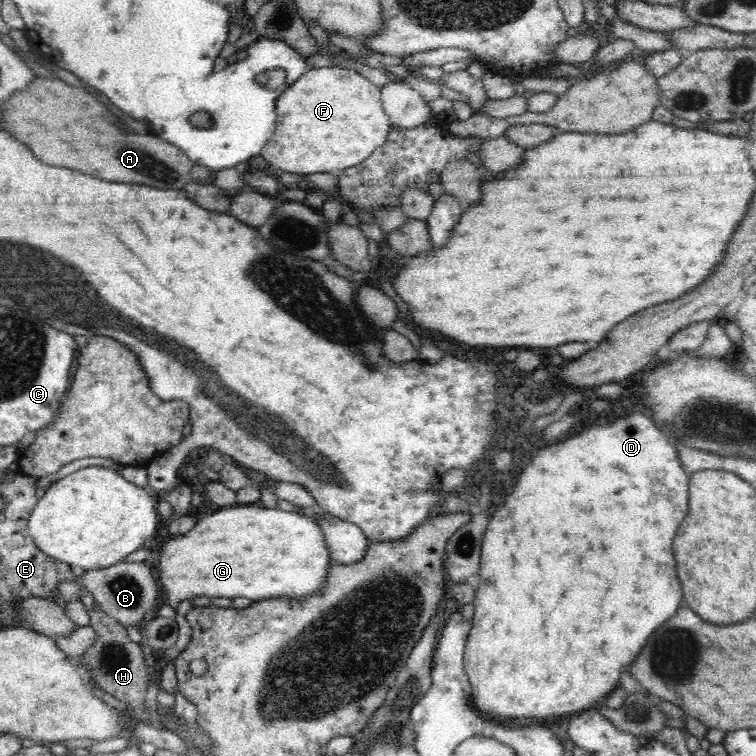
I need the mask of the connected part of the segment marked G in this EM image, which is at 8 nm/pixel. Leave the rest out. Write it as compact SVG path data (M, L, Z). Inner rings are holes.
M236 505L216 511L202 520L184 536L172 537L162 546L160 553L160 573L158 580L167 592L168 602L176 608L180 601L197 596L210 596L213 599L232 600L238 597L253 601L270 598L308 598L318 592L327 580L331 565L326 538L322 528L314 519L284 512L277 508L250 505Z

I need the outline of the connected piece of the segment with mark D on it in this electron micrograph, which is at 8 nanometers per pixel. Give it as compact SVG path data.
M634 412L627 417L620 417L614 423L607 423L606 426L594 426L594 428L588 428L586 430L578 429L574 432L582 432L580 436L574 436L562 444L556 444L556 446L550 446L550 448L544 448L532 464L528 464L520 476L520 482L516 484L512 496L508 496L508 500L498 508L498 512L494 514L494 518L490 520L488 524L488 532L485 533L484 540L482 540L481 548L481 568L479 571L479 585L475 590L475 611L473 614L473 621L471 622L471 632L468 638L468 642L465 646L465 653L463 654L463 663L465 664L465 671L467 672L471 687L472 694L471 699L475 708L479 710L482 716L487 718L493 718L493 720L499 720L499 722L520 722L520 725L530 726L530 724L539 724L540 722L556 722L564 716L568 717L568 714L572 712L583 712L592 708L594 704L602 702L610 692L614 692L620 684L620 674L622 674L622 668L628 668L640 654L640 650L644 648L646 640L650 638L650 634L660 628L664 622L668 622L678 610L680 610L680 602L682 602L682 590L680 590L680 580L676 576L676 560L674 560L674 550L672 550L672 540L678 532L678 526L682 524L684 516L688 514L688 490L690 477L686 474L683 466L680 466L681 462L679 454L675 449L675 446L670 444L670 440L664 436L664 432L654 424L652 417L646 416L639 412Z

